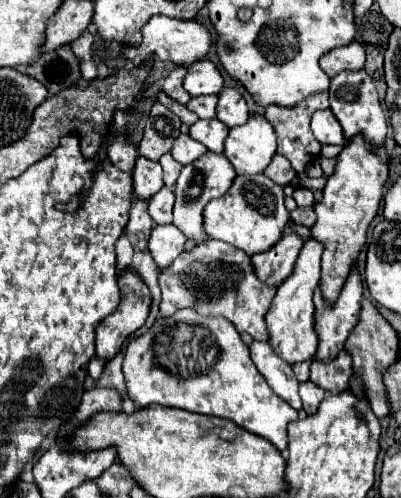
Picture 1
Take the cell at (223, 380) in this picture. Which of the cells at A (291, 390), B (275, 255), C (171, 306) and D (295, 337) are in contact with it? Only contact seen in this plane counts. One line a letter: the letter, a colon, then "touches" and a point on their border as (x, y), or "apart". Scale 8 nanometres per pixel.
A: touches (267, 382)
B: apart
C: touches (204, 315)
D: apart

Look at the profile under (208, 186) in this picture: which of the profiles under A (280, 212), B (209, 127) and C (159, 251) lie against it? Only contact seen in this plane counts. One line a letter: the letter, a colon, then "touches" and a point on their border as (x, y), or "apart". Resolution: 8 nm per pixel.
A: touches (207, 204)
B: touches (214, 152)
C: touches (180, 230)

